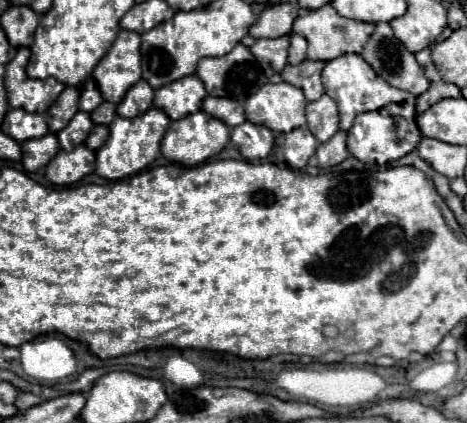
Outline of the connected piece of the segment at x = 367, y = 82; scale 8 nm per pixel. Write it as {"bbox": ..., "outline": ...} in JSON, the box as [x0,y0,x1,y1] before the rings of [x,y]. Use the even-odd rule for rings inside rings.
{"bbox":[321,55,415,131],"outline":[[[341,55],[337,59],[331,59],[325,63],[323,73],[321,73],[325,93],[337,103],[339,107],[339,117],[341,117],[341,129],[349,131],[353,125],[353,119],[359,113],[365,111],[379,111],[381,115],[399,115],[405,117],[407,121],[413,119],[415,115],[415,95],[395,89],[389,83],[385,83],[365,61],[361,55]]]}

